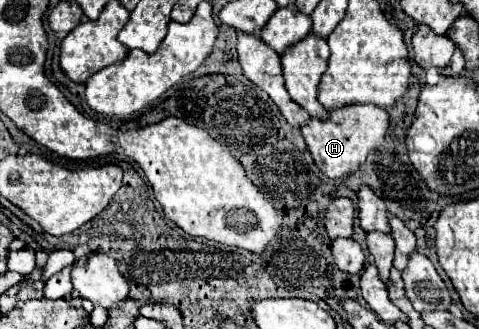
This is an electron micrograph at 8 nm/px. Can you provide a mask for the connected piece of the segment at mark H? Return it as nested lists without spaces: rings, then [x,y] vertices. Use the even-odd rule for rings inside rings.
[[[347,104],[343,108],[327,110],[327,114],[327,120],[311,118],[307,126],[301,128],[301,136],[307,142],[319,170],[335,180],[347,176],[351,170],[357,170],[367,154],[383,142],[389,128],[389,116],[383,108],[371,104]]]

